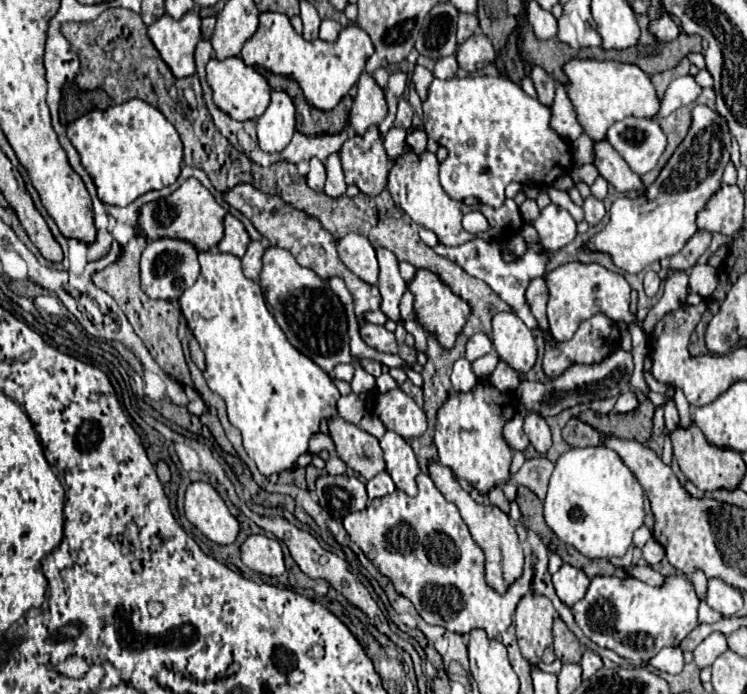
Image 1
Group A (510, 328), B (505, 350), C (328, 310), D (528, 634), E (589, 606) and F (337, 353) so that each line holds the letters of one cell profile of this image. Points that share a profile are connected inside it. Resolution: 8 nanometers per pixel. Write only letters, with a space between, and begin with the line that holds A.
A B
C F
D
E

